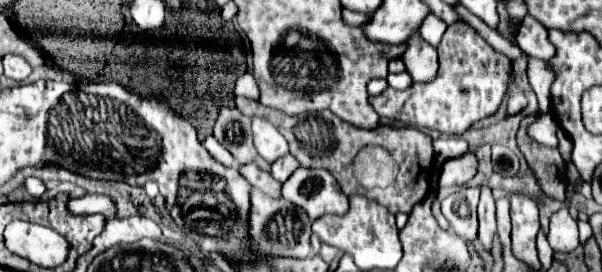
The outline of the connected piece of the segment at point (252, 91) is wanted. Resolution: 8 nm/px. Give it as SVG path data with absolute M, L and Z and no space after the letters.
M244 73L236 79L234 95L242 95L242 97L248 97L248 99L258 99L260 97L260 89L258 89L252 73Z

